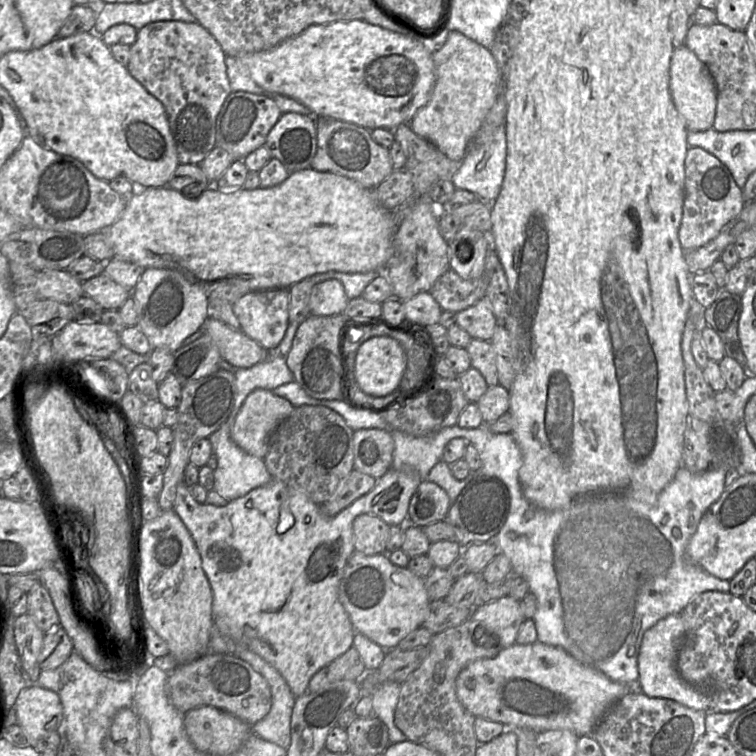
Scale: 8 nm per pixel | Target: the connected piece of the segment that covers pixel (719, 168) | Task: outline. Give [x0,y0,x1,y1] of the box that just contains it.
[678,147,743,251]

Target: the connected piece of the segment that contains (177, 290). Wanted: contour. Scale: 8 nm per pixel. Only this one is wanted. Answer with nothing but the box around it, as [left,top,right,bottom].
[131,268,210,352]

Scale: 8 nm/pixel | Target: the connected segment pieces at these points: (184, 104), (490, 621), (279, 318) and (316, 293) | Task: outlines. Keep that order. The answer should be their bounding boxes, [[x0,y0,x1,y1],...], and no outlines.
[[126,22,232,164],[468,596,526,649],[232,288,289,352],[309,279,349,316]]

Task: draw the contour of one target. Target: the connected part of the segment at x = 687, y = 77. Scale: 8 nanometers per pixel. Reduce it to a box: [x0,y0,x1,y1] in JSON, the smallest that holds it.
[670,44,717,131]

